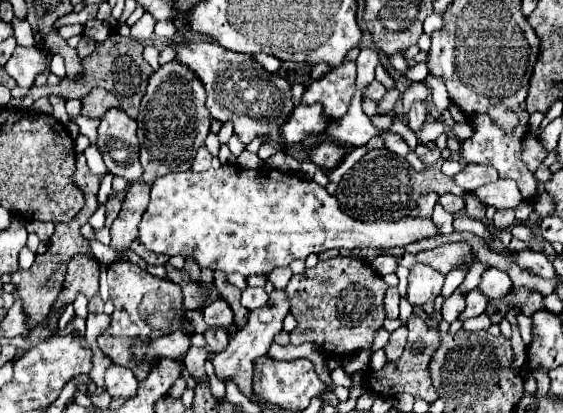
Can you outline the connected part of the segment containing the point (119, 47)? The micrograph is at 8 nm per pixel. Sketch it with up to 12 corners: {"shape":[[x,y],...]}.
{"shape":[[112,29],[82,59],[82,81],[32,87],[20,104],[53,94],[114,93],[136,119],[152,67],[142,43]]}

